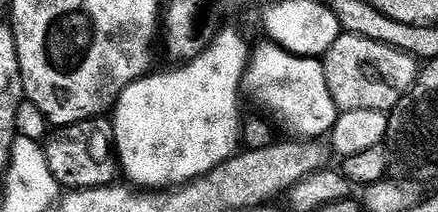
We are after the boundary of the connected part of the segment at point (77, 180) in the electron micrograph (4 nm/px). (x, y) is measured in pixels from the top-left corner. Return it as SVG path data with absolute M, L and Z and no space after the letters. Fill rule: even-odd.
M106 116L94 117L92 121L82 121L76 125L66 126L50 138L51 142L46 142L47 162L60 186L74 191L99 189L102 185L116 184L118 177L115 176L118 173L120 176L121 173L121 157L120 154L119 157L115 154L116 126L112 122L111 126L107 120Z

